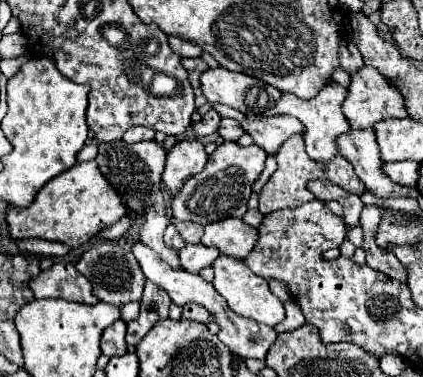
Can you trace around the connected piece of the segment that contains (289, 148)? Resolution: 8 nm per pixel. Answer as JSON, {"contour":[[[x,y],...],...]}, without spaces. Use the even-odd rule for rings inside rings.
{"contour":[[[302,134],[292,136],[292,138],[288,138],[288,140],[282,144],[282,148],[280,148],[278,154],[276,154],[276,162],[278,162],[278,170],[270,176],[270,180],[266,182],[266,186],[264,186],[262,192],[260,192],[258,210],[260,210],[264,216],[270,214],[270,212],[282,210],[282,208],[296,208],[296,206],[300,206],[300,204],[304,204],[304,202],[310,202],[310,200],[315,199],[315,196],[308,190],[306,184],[308,184],[308,180],[316,180],[316,178],[320,178],[320,180],[330,180],[330,182],[334,182],[334,184],[342,186],[344,190],[348,190],[348,192],[352,192],[352,194],[358,196],[361,196],[366,191],[364,183],[354,172],[348,172],[348,174],[342,176],[342,170],[354,170],[354,168],[350,166],[350,162],[344,160],[342,156],[336,156],[334,160],[326,162],[326,166],[324,166],[324,164],[318,164],[318,162],[314,162],[314,160],[310,160],[308,154],[306,154],[306,148],[304,148],[304,138],[302,138]]]}

